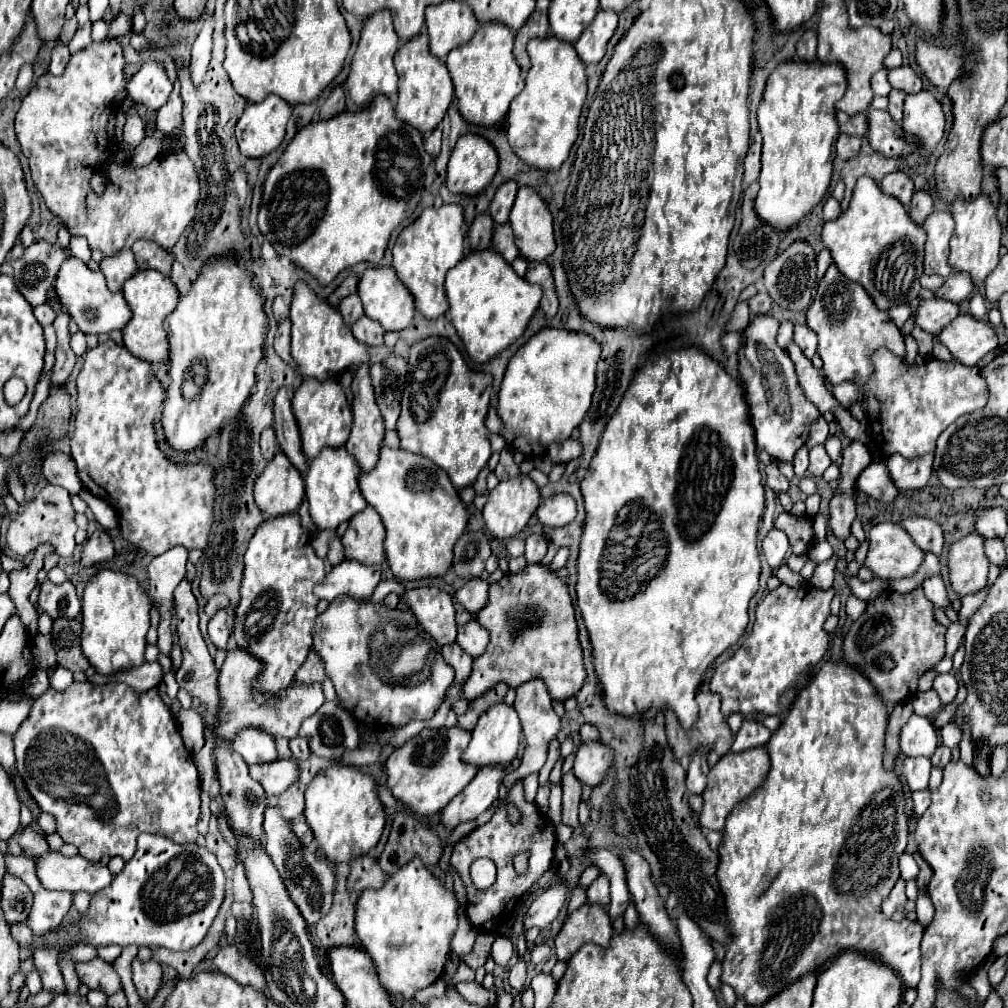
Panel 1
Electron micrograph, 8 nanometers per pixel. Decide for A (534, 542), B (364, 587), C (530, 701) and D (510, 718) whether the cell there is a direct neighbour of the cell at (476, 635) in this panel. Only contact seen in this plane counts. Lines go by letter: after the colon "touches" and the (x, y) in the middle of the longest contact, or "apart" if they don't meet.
A: apart
B: apart
C: apart
D: apart

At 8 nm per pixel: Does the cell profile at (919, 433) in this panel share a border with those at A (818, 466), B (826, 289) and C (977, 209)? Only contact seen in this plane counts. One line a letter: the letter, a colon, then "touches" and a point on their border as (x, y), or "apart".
A: apart
B: touches (873, 368)
C: apart

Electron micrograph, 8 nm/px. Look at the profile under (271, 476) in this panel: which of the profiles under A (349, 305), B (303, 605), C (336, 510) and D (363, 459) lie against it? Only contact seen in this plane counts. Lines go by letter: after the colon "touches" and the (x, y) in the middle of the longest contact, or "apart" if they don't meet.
A: apart
B: touches (281, 514)
C: touches (304, 487)
D: apart

